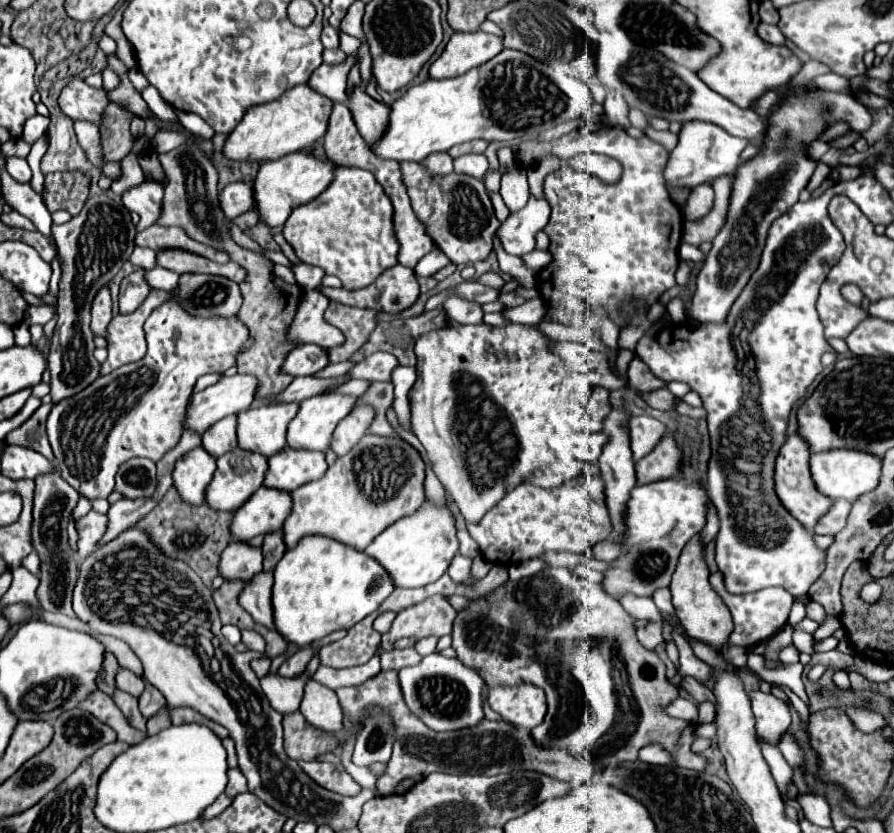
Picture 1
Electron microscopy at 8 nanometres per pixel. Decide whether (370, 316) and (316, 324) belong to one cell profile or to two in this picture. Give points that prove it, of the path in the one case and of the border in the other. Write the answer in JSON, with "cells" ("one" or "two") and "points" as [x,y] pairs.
{"cells":"two","points":[[328,350],[329,348],[341,347],[346,342],[344,333],[326,321],[324,313],[330,301]]}

